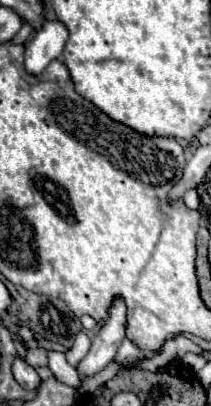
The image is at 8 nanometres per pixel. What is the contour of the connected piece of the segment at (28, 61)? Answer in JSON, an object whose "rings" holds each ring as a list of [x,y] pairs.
{"rings":[[[45,21],[25,47],[25,69],[31,75],[39,75],[53,59],[61,57],[67,39],[69,29],[65,29],[63,21]]]}

